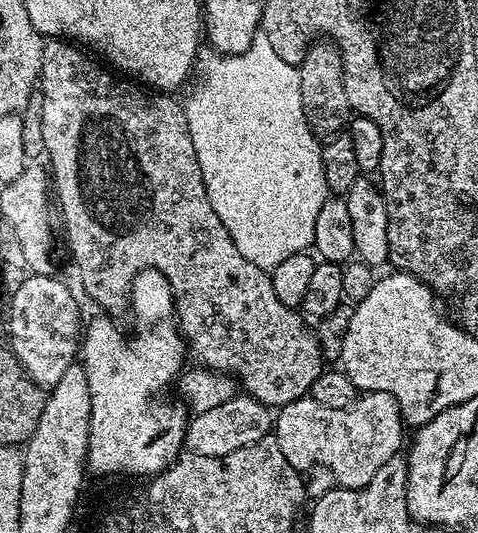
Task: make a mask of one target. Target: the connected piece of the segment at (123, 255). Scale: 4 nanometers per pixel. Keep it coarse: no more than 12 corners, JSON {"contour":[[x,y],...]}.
{"contour":[[46,40],[44,156],[90,299],[140,269],[280,407],[316,332],[239,255],[182,102]]}

